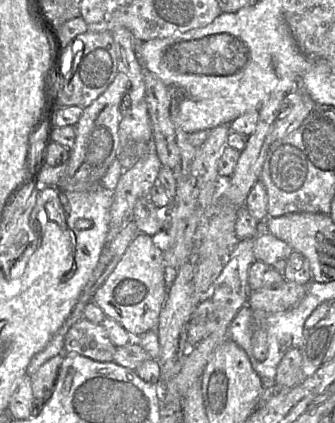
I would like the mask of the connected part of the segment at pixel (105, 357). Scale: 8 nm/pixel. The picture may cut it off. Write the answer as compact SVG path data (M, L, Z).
M83 317L74 323L65 335L64 352L76 352L99 362L111 362L116 346L102 324Z

